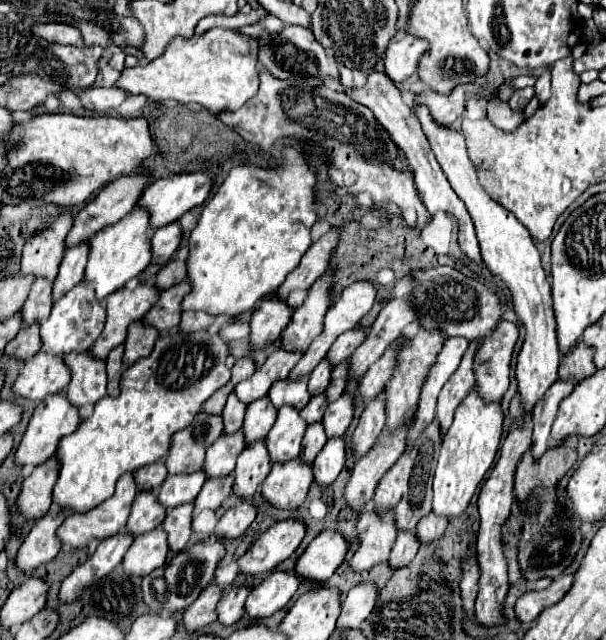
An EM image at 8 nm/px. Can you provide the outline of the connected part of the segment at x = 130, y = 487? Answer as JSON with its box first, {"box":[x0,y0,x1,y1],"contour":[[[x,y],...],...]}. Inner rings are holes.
{"box":[56,473,136,549],"contour":[[[124,473],[124,475],[118,479],[114,497],[106,499],[102,505],[98,505],[96,509],[92,509],[92,511],[88,511],[88,513],[80,513],[80,515],[78,515],[78,513],[72,513],[72,515],[68,515],[68,517],[64,519],[64,523],[62,523],[62,525],[58,527],[58,531],[56,531],[58,539],[60,539],[64,545],[72,547],[72,549],[82,549],[82,547],[88,547],[88,543],[90,543],[92,539],[102,541],[102,539],[106,539],[106,537],[112,537],[112,535],[120,533],[120,531],[124,531],[126,521],[128,521],[128,515],[130,515],[130,505],[132,505],[132,501],[134,501],[134,497],[136,497],[136,483],[134,483],[134,479],[132,479],[130,473]]]}

